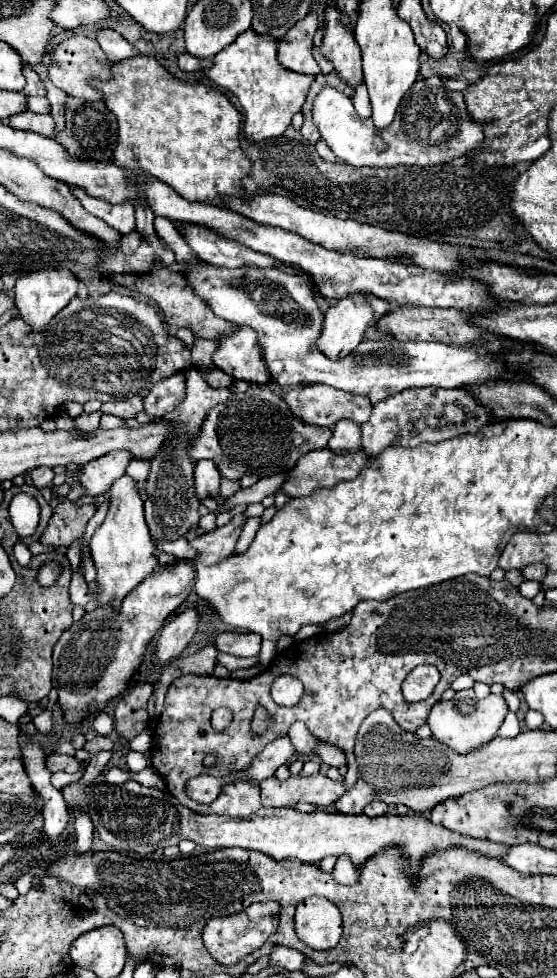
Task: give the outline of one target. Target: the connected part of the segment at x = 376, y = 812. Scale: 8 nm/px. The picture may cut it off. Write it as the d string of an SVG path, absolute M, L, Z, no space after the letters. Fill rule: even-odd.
M374 800L374 802L370 802L370 804L364 808L364 814L366 814L366 816L384 816L384 814L388 814L388 804L384 804L384 802L380 802L380 800Z

